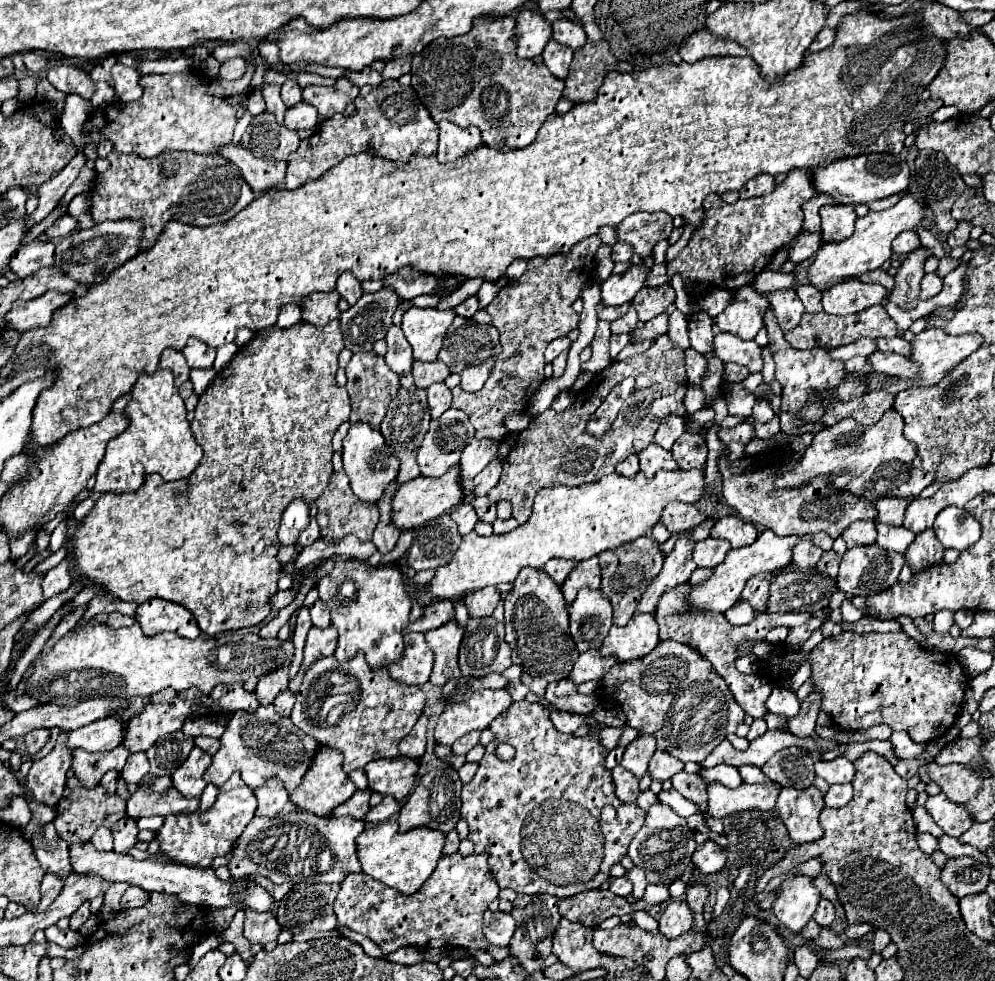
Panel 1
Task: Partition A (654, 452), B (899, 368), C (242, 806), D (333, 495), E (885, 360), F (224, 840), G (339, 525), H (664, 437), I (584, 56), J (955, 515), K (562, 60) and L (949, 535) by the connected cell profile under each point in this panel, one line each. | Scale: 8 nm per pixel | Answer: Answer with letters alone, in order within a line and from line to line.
A
B E
C F
D G
H
I
J L
K

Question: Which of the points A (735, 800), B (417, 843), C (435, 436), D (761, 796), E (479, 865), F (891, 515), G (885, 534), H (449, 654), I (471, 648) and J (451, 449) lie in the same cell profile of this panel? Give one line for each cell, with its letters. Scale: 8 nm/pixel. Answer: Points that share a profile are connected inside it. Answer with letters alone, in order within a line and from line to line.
A D
B
C J
E
F
G
H
I

